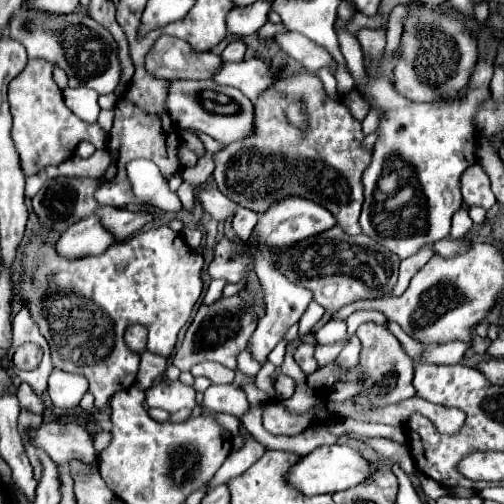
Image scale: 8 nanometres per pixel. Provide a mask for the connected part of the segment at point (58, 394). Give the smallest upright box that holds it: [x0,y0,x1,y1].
[47,369,89,409]

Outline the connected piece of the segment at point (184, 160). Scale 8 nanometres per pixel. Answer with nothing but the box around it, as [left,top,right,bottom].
[177,143,198,167]

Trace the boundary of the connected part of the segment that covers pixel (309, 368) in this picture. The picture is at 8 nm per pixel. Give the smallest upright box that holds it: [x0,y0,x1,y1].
[293,341,317,375]

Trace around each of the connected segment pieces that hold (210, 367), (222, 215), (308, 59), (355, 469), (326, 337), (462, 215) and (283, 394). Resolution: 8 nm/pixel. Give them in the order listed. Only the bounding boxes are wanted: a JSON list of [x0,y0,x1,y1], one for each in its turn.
[[193,361,235,383],[197,189,237,221],[275,33,337,75],[289,445,371,495],[315,321,349,345],[449,209,473,239],[275,375,295,400]]

